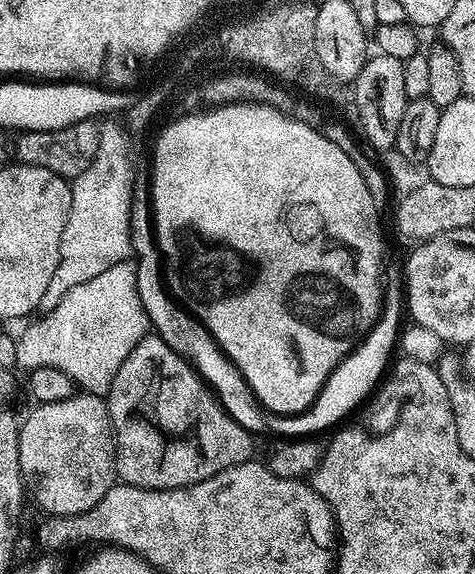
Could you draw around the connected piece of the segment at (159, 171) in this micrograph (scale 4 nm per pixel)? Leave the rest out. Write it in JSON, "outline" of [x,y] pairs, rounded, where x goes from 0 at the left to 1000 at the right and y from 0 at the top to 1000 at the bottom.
{"outline":[[[512,176],[505,179],[469,179],[425,190],[419,200],[392,200],[368,214],[358,214],[341,228],[333,251],[324,256],[324,287],[320,286],[320,383],[328,397],[331,432],[339,439],[339,456],[345,460],[345,486],[362,509],[364,519],[408,554],[417,556],[442,577],[444,587],[461,599],[469,615],[501,639],[501,652],[522,672],[535,679],[535,688],[562,709],[560,716],[579,723],[621,725],[629,716],[644,714],[661,702],[661,695],[674,685],[678,672],[693,660],[709,636],[728,618],[768,589],[787,563],[796,559],[804,542],[808,453],[804,455],[804,395],[796,390],[796,361],[787,355],[787,340],[771,321],[758,293],[745,286],[745,277],[712,249],[701,249],[686,235],[676,235],[661,221],[651,221],[636,207],[617,207],[594,193],[583,193],[560,176]]]}

